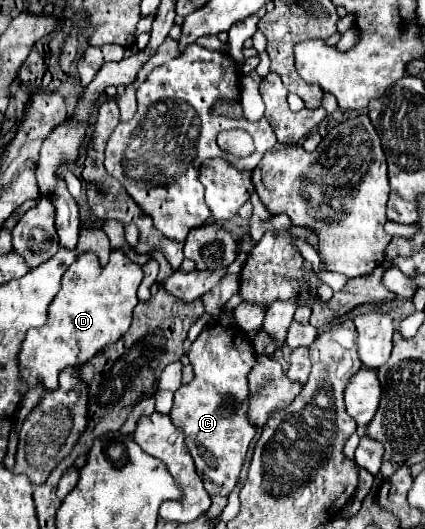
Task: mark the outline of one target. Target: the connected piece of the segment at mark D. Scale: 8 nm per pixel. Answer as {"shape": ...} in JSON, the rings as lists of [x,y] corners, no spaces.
{"shape":[[[119,249],[111,253],[107,267],[99,267],[95,255],[81,255],[63,275],[61,291],[49,305],[47,325],[27,331],[17,359],[23,383],[29,389],[41,385],[45,393],[51,393],[59,387],[57,379],[63,369],[81,367],[107,345],[119,341],[131,327],[133,309],[139,303],[137,289],[141,279],[141,267],[129,261]]]}

